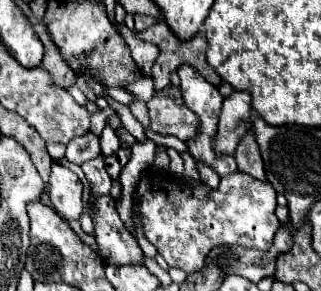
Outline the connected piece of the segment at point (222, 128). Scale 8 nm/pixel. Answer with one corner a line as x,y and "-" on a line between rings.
247,92
231,94
223,100
217,136
213,140
215,154
233,154
247,124
251,122
251,96

